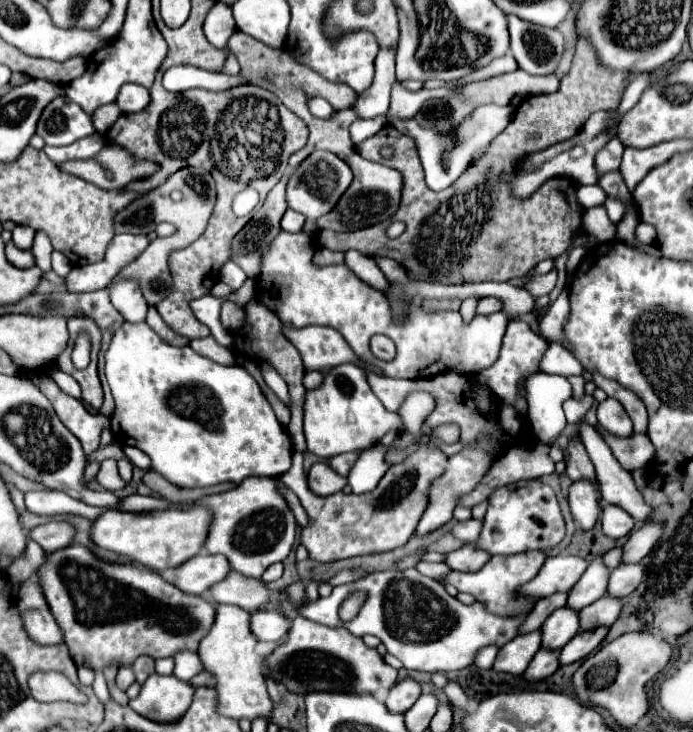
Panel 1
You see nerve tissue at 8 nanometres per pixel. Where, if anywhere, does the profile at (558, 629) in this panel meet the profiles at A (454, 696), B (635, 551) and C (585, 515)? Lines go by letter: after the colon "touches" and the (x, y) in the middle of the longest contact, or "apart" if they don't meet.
A: apart
B: apart
C: apart

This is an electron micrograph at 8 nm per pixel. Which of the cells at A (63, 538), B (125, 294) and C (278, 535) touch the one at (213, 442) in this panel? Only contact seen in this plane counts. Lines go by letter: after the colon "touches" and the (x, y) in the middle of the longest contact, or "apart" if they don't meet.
A: apart
B: touches (134, 322)
C: touches (258, 476)

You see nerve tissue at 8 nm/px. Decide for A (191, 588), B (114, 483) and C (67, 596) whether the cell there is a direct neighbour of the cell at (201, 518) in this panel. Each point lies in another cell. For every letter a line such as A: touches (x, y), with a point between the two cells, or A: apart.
A: touches (187, 560)
B: apart
C: touches (145, 566)

